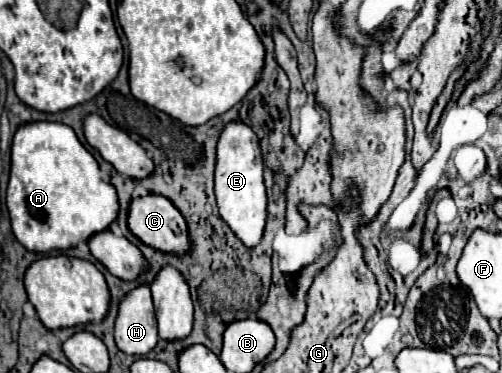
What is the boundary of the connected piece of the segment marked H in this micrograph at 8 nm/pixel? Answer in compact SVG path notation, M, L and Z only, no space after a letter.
M139 286L131 290L119 306L115 344L125 354L145 356L155 348L157 342L157 320L149 286Z

